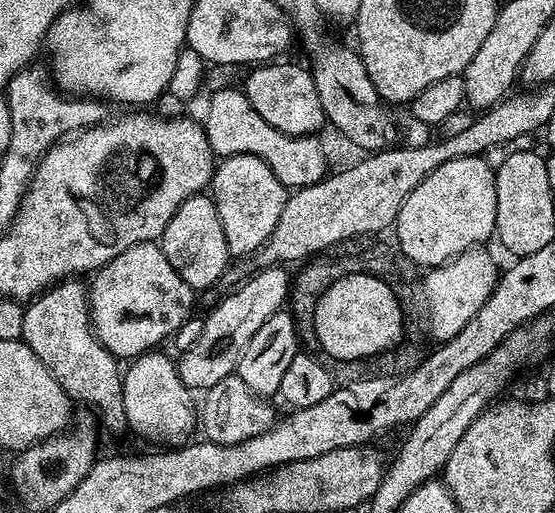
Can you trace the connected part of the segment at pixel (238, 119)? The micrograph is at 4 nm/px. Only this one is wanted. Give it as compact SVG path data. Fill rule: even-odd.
M241 89L216 90L209 97L204 125L208 144L219 159L241 154L260 156L260 160L264 160L268 168L276 172L276 180L280 180L287 188L311 186L327 177L328 165L324 148L317 137L301 138L272 128L272 124L268 124L268 120L264 120L264 116L252 108L248 96Z

